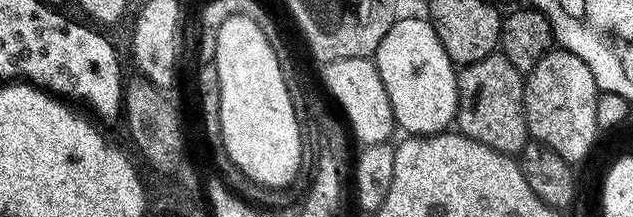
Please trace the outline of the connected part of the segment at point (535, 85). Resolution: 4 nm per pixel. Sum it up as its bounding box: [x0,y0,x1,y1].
[523,48,600,164]

